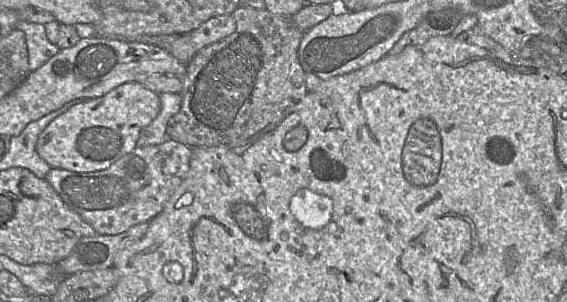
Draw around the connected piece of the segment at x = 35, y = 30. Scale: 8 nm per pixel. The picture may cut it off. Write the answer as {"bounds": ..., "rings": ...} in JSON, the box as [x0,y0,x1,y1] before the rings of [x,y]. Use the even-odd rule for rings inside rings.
{"bounds":[16,20,60,72],"rings":[[[22,20],[17,23],[16,28],[25,33],[31,72],[40,68],[60,51],[57,44],[48,40],[43,24]]]}

